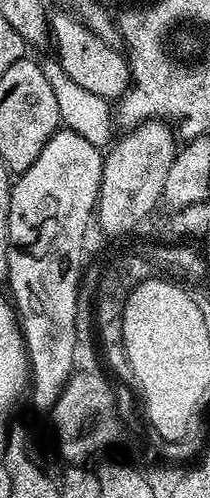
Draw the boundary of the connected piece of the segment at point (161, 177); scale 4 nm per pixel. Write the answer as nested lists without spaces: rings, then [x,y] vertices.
[[[150,119],[141,125],[132,126],[126,133],[129,133],[126,137],[119,138],[118,136],[112,142],[108,150],[110,153],[104,154],[101,193],[97,196],[95,225],[98,225],[109,237],[121,237],[124,233],[131,232],[156,205],[159,205],[163,183],[167,183],[167,171],[171,171],[171,163],[179,148],[179,141],[174,130],[164,121]]]

